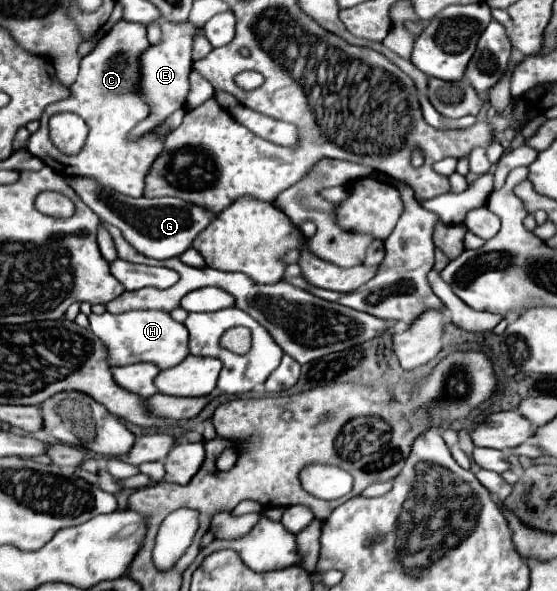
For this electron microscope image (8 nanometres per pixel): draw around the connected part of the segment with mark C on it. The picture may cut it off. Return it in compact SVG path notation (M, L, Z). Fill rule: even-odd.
M119 21L99 43L97 47L81 59L81 69L77 81L71 85L71 97L59 103L53 103L45 109L43 117L39 119L41 127L37 133L29 137L27 151L39 157L45 165L53 167L57 173L69 177L69 175L93 175L95 179L101 179L107 187L115 187L115 191L121 191L125 195L137 195L141 197L145 191L145 177L151 171L153 161L163 153L165 147L165 135L159 133L145 133L133 141L129 141L131 129L149 117L151 109L149 105L139 97L139 57L149 47L147 41L147 29L139 23ZM59 111L71 111L89 127L89 135L85 139L85 145L79 153L67 155L59 151L51 139L47 121L51 115Z

